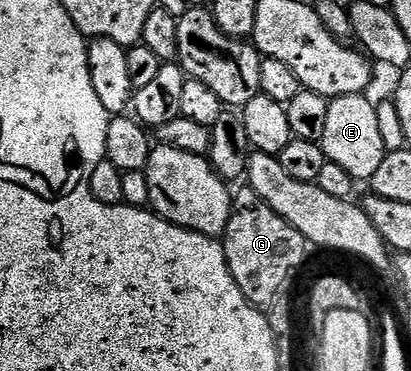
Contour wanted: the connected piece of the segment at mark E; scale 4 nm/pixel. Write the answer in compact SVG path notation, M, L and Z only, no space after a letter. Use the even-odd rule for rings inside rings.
M367 94L340 95L329 102L326 113L326 133L322 149L329 163L342 165L342 169L346 169L346 173L350 173L350 177L357 181L371 181L386 154L382 133L378 133L376 103L368 98Z

